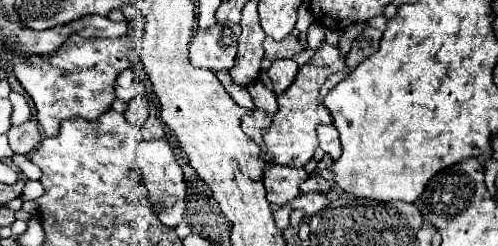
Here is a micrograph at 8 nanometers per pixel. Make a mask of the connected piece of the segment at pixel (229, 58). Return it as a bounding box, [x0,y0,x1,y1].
[189,25,239,71]

